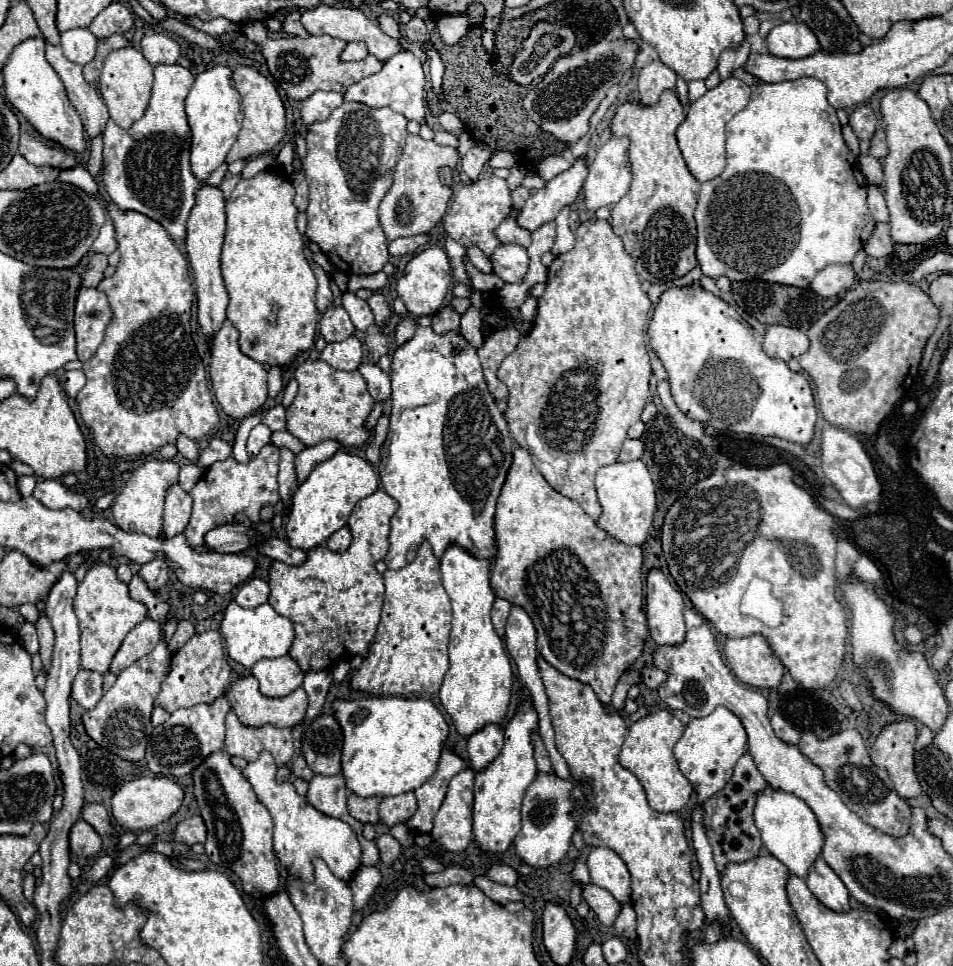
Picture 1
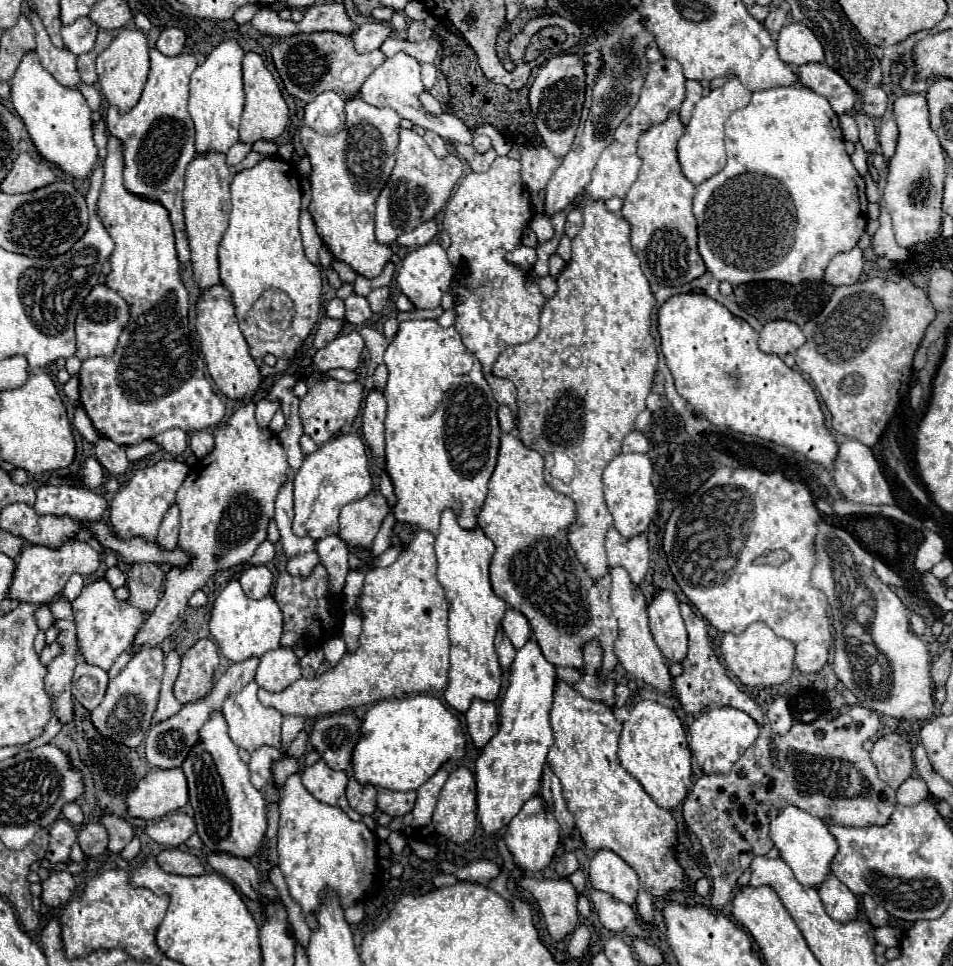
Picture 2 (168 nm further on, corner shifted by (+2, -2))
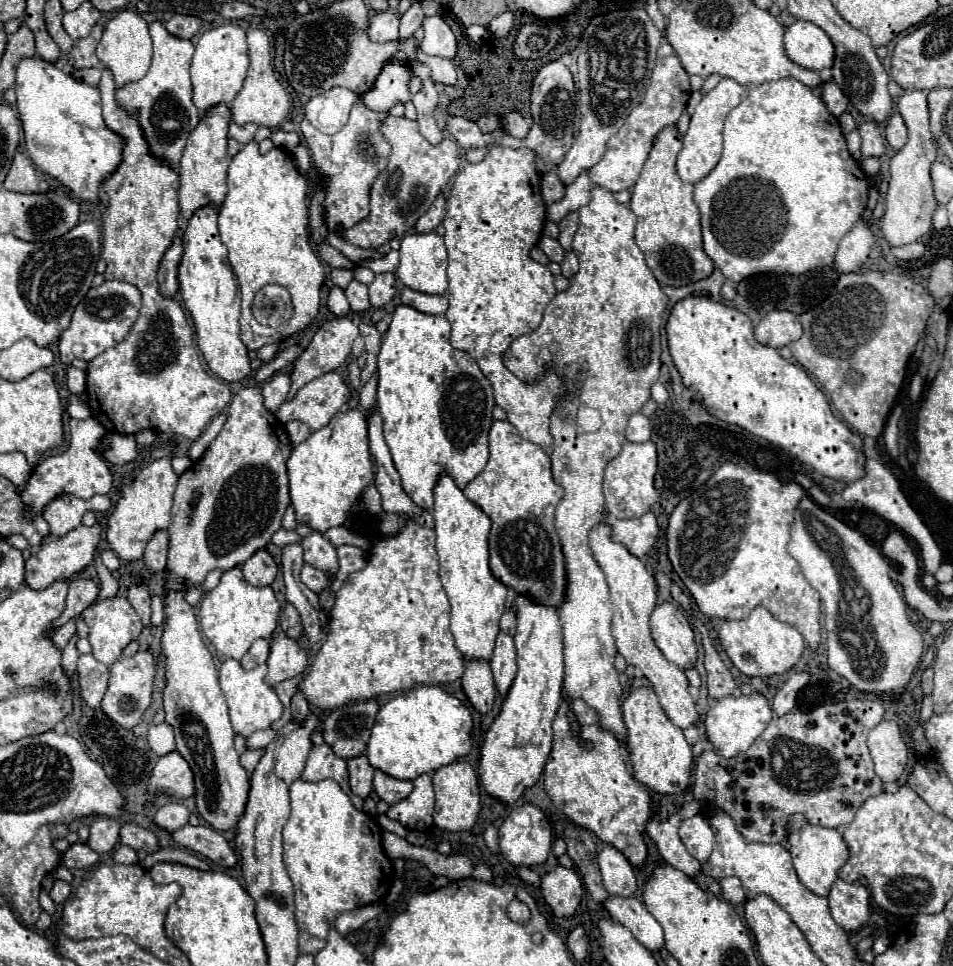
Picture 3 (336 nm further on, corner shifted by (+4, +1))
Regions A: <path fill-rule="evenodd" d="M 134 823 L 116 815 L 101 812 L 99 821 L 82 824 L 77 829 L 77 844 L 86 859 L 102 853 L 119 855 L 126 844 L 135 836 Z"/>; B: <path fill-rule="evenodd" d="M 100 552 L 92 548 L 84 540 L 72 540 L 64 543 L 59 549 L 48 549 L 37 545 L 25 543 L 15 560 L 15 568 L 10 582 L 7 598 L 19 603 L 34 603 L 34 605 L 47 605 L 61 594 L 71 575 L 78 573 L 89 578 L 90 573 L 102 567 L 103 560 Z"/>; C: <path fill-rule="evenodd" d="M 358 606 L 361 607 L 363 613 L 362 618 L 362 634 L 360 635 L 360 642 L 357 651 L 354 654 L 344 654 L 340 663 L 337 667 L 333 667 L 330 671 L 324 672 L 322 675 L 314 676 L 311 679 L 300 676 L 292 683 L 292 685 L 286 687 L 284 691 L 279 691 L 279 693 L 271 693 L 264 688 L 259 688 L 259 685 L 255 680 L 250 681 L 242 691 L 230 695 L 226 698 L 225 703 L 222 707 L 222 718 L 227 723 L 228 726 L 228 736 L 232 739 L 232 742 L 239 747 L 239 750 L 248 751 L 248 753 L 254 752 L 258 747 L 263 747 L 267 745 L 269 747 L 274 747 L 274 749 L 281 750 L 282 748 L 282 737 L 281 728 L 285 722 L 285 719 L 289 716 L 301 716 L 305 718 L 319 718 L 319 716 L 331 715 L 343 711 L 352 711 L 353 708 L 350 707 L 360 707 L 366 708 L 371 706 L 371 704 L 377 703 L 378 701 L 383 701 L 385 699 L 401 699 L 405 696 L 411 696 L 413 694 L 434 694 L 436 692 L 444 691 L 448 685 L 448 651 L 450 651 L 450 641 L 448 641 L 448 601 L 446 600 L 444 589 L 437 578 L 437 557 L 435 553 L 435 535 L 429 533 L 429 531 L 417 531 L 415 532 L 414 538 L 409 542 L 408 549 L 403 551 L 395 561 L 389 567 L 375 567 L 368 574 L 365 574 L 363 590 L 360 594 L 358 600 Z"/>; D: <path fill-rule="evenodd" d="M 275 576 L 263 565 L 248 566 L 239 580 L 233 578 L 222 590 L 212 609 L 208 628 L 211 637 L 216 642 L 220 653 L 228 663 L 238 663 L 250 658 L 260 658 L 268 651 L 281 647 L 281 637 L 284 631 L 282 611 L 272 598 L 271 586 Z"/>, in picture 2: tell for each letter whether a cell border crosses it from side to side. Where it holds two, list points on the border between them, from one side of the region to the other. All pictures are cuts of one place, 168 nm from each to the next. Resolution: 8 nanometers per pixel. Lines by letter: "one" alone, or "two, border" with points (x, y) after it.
A: two, border (97, 821), (107, 834), (106, 849), (108, 852)
B: one
C: two, border (259, 688), (256, 692), (257, 698), (266, 706), (275, 708), (284, 719)
D: two, border (239, 580), (241, 590), (250, 598), (257, 599), (271, 594)

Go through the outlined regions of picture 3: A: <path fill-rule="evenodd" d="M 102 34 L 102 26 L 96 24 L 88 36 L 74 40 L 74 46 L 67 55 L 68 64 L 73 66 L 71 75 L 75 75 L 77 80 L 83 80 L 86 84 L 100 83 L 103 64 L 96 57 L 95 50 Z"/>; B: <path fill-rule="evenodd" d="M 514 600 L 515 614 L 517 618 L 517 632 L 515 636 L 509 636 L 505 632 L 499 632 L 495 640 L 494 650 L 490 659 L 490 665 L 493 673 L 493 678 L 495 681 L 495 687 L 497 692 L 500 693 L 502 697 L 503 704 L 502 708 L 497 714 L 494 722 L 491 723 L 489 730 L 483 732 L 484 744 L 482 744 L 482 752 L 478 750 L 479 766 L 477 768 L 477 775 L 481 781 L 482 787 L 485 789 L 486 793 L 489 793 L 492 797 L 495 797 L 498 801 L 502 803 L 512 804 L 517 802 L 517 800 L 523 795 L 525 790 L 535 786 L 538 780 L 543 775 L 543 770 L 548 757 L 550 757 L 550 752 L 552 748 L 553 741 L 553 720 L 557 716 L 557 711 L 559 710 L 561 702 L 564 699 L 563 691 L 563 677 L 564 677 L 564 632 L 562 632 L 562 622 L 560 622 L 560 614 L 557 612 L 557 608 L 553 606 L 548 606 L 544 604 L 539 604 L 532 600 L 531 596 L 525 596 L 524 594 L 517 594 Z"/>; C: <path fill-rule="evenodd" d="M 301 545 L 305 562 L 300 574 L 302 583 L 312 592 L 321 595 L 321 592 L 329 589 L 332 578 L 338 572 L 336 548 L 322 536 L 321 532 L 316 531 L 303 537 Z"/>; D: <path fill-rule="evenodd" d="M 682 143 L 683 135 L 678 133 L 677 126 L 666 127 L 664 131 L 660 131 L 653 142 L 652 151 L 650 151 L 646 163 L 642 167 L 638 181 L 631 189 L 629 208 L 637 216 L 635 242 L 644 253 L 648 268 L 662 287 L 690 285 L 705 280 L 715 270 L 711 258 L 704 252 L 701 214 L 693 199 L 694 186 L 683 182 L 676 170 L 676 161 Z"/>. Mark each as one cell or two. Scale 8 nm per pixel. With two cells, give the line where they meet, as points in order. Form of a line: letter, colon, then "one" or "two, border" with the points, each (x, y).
A: two, border (101, 68), (91, 66), (73, 69)
B: two, border (513, 637), (516, 653), (516, 673), (504, 699)
C: two, border (305, 563), (323, 569), (331, 578)
D: one

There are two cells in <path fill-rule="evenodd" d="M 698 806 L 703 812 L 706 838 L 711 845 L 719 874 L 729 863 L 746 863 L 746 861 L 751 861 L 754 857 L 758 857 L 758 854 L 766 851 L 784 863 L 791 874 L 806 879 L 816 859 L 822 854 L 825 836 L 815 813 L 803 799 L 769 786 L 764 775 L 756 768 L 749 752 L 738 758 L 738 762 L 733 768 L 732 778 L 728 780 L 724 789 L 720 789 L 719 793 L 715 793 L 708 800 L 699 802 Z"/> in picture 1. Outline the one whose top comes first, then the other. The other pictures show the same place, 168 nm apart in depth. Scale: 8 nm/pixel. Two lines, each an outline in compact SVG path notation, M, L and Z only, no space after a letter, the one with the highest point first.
M746 752L738 758L732 778L724 789L720 789L719 793L715 793L708 800L698 803L703 812L706 838L711 845L719 874L729 863L746 863L764 851L761 833L755 825L753 814L757 797L767 786L769 783L756 768L752 755Z
M767 786L757 797L753 817L761 833L764 851L784 863L791 874L802 879L808 878L809 871L822 854L825 836L818 818L805 801L781 789Z

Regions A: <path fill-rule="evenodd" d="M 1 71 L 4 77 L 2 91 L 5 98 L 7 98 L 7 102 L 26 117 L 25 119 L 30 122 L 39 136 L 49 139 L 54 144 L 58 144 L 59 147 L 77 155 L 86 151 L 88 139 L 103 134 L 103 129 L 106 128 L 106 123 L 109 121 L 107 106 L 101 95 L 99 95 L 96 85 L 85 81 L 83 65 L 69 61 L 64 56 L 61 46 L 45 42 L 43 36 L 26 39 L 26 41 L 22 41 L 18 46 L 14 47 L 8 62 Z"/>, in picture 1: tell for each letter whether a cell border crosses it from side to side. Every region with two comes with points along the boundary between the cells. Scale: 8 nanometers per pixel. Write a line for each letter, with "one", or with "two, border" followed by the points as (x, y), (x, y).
A: two, border (45, 42), (45, 60), (63, 84), (67, 98), (77, 112), (84, 133), (88, 138)

